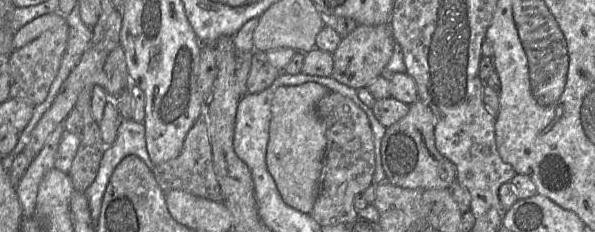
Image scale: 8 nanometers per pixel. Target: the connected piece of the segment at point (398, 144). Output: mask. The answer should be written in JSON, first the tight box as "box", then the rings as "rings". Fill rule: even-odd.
{"box":[381,100,457,189],"rings":[[[421,100],[409,105],[407,115],[386,129],[381,156],[386,180],[407,189],[449,189],[457,179],[454,163],[441,155],[435,146],[434,114]]]}

